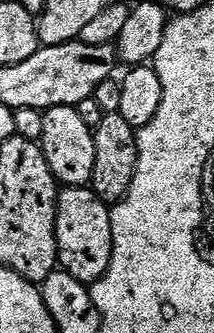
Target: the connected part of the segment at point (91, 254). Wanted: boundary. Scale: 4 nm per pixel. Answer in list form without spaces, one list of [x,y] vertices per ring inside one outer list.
[[[91,187],[59,189],[56,198],[56,245],[58,264],[78,282],[91,285],[110,266],[114,243],[114,216],[109,205],[94,195]]]

